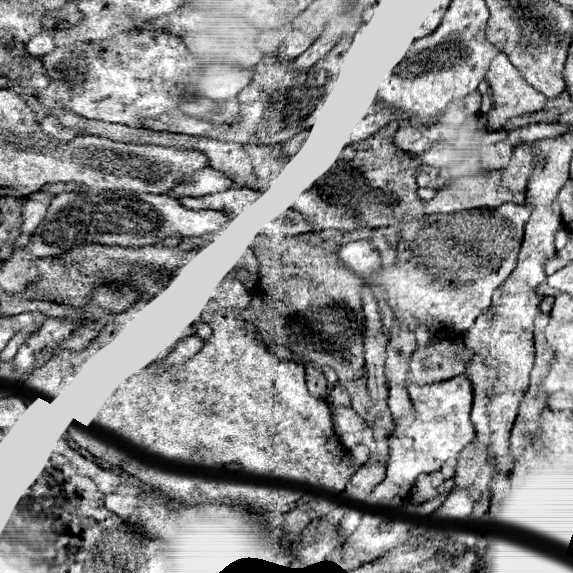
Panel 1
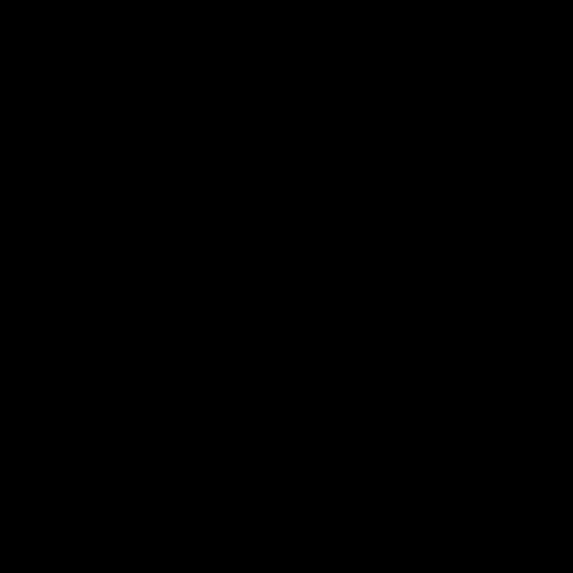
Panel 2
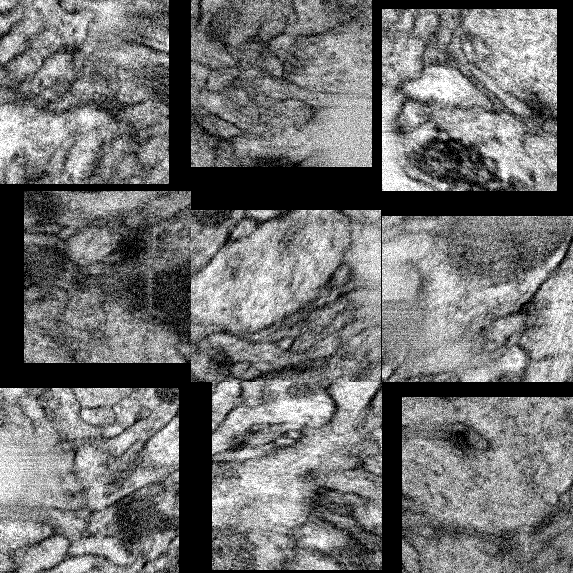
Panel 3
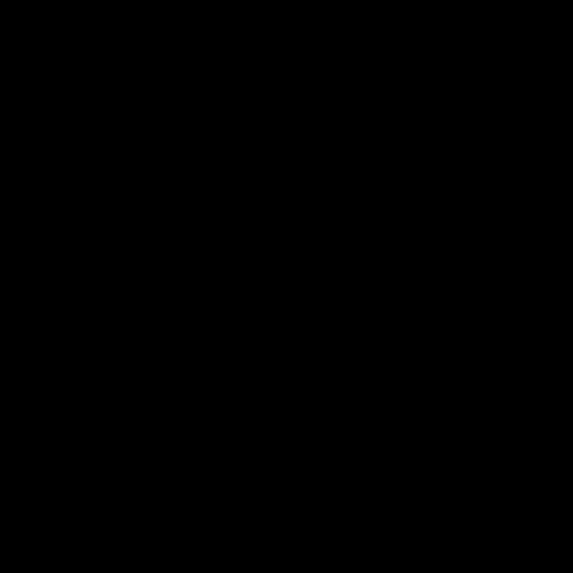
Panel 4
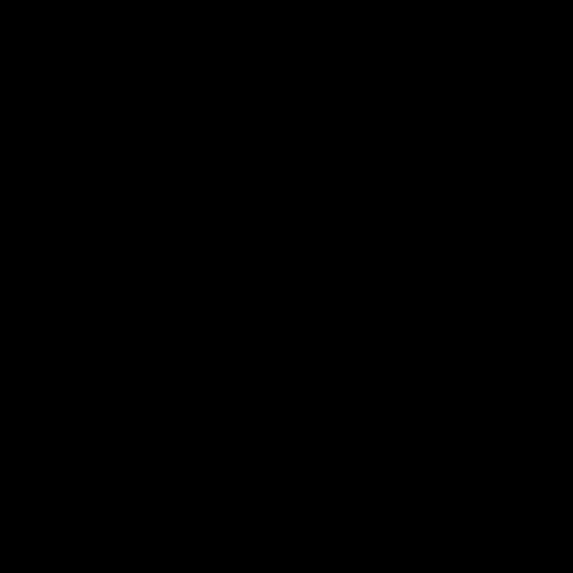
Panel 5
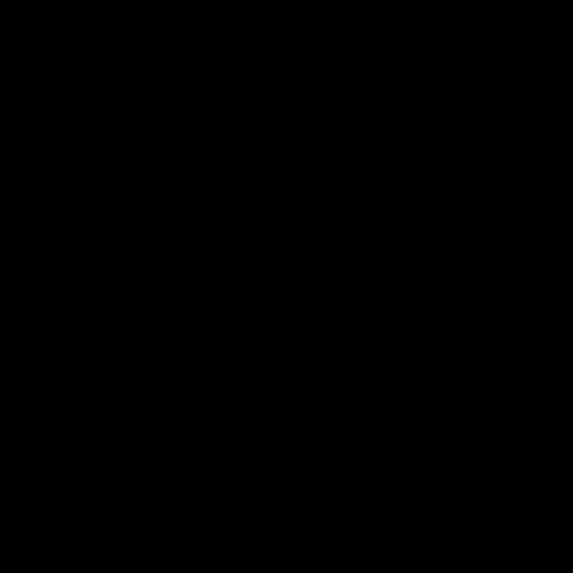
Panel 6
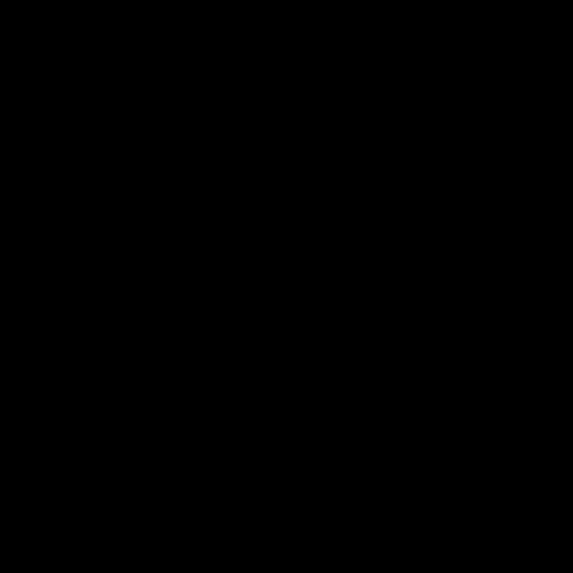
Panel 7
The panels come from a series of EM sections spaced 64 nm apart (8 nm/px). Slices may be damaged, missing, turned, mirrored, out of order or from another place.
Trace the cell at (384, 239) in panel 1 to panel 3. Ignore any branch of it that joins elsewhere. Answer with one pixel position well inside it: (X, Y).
(160, 564)

